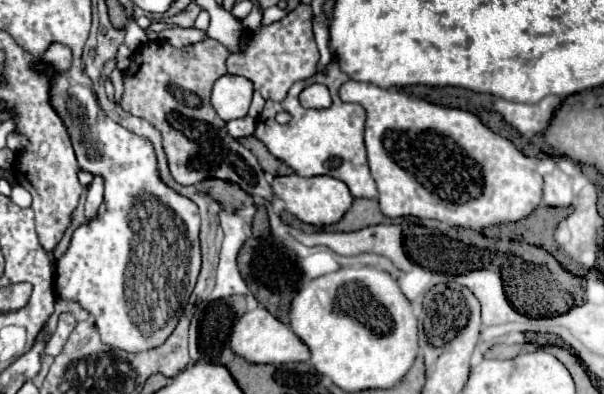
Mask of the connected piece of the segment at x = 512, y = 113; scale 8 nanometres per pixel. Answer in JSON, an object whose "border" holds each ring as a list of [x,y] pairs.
{"border":[[[548,95],[540,103],[534,103],[534,105],[496,99],[494,111],[498,111],[520,133],[544,133],[546,127],[550,125],[554,111],[560,105],[562,105],[562,99],[556,95]]]}

